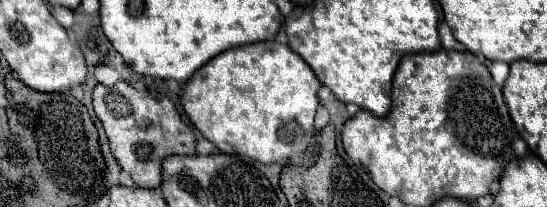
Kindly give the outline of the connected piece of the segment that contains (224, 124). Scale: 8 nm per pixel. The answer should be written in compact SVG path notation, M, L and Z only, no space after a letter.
M270 40L238 46L218 54L218 58L212 58L206 66L202 66L202 70L198 70L198 74L194 74L194 78L190 78L190 82L182 86L180 102L190 122L220 152L248 156L262 164L274 164L286 162L292 154L308 148L308 136L314 134L312 126L318 110L318 88L320 82L312 68L286 44Z

